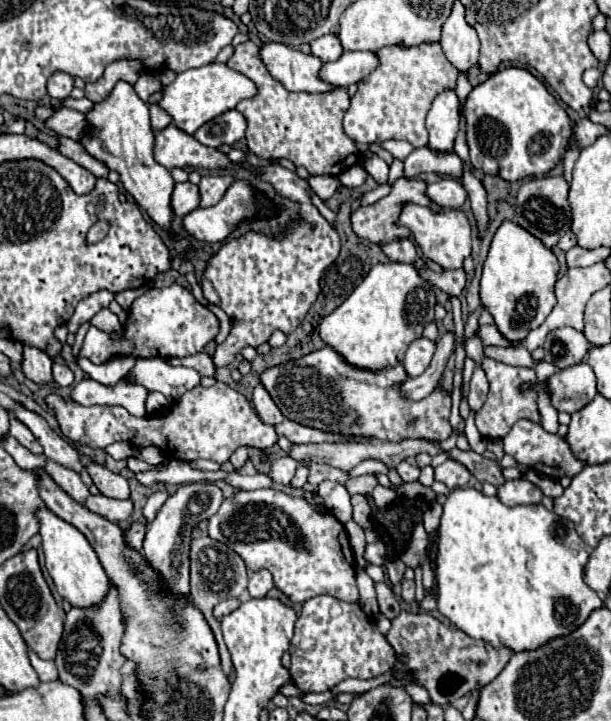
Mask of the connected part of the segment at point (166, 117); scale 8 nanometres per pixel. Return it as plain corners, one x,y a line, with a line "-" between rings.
150,104
150,118
152,118
152,128
154,128
154,132
164,130
164,128
172,122
170,114
166,114
158,104

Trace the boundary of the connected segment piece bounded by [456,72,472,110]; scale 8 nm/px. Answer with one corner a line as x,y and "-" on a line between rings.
462,72
462,74
458,76
458,84
456,84
456,96
460,98
460,110
464,108
464,102
466,102
466,96
470,94
470,90
472,90
472,86
470,86
466,74

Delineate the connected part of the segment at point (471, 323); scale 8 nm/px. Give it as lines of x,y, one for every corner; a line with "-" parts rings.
480,310
472,312
470,318
466,320
466,324
464,324
464,340
462,340
462,344
466,344
466,340
476,332
476,328
478,328
478,316
480,316

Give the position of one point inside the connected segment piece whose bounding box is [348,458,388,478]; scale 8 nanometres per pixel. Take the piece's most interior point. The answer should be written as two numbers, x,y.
368,466

